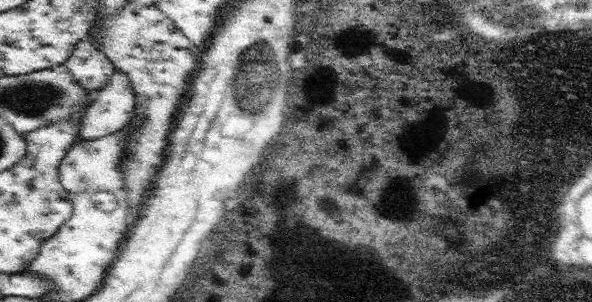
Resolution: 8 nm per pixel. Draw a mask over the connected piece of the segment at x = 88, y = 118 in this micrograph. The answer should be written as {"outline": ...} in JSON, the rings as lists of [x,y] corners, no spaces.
{"outline":[[[117,71],[113,81],[97,93],[95,103],[89,105],[79,137],[83,141],[97,141],[119,133],[129,127],[135,117],[135,111],[137,93],[133,81],[127,73]]]}

